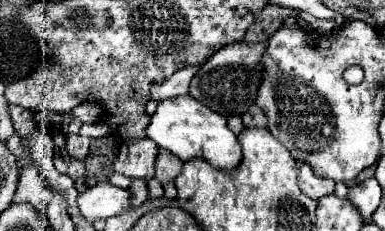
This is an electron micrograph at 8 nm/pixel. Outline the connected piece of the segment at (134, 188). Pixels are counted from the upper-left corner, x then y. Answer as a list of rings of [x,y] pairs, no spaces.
[[[135,178],[135,180],[131,182],[131,192],[135,194],[135,198],[133,198],[133,206],[143,204],[143,202],[147,200],[147,196],[149,196],[149,192],[147,192],[147,180],[143,180],[143,178]]]

